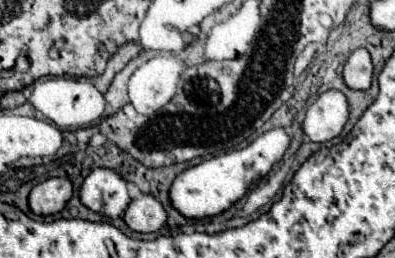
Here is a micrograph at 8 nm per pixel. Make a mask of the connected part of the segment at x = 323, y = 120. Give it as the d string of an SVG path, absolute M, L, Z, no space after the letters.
M329 90L309 106L301 128L311 142L329 142L341 134L347 118L349 106L345 94Z

